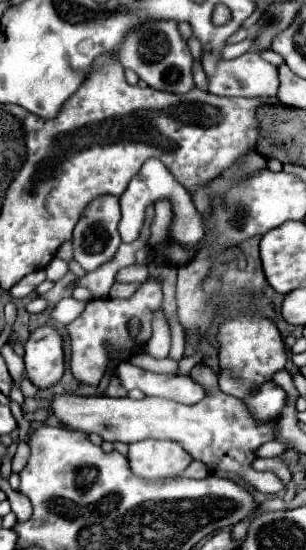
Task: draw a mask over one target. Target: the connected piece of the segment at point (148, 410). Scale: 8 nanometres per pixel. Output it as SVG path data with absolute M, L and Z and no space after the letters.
M197 362L195 368L197 382L205 386L207 398L195 406L179 404L165 398L109 398L109 396L57 396L53 400L53 412L59 422L67 424L71 430L81 430L85 434L95 432L109 442L133 444L139 440L171 440L181 444L195 460L209 464L213 472L231 472L243 478L251 488L263 494L277 494L283 486L271 472L253 470L253 460L257 458L257 448L269 440L277 438L277 420L259 422L247 408L243 400L223 394L217 386L217 374L211 366Z

